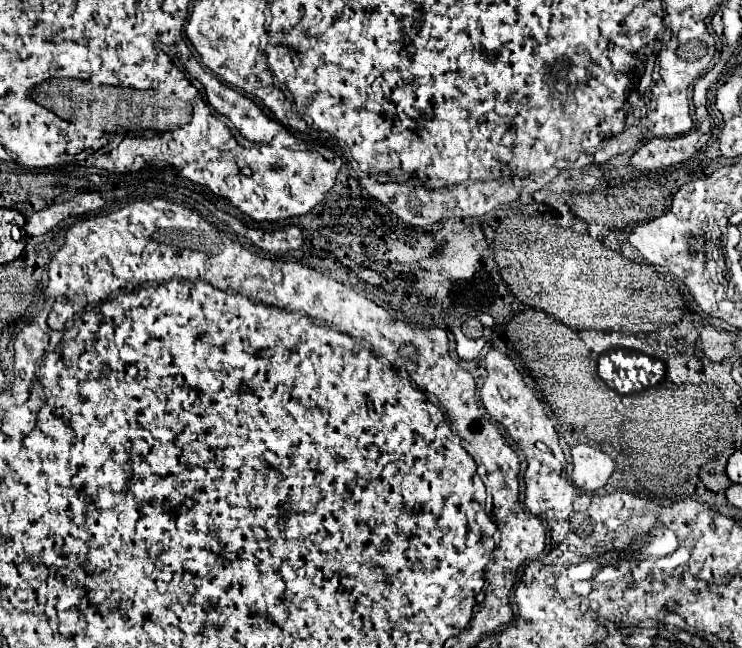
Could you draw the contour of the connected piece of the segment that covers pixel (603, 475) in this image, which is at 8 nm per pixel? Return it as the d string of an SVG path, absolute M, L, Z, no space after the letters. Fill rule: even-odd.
M583 444L571 448L571 458L575 466L573 482L589 492L603 488L615 468L615 462L607 454Z

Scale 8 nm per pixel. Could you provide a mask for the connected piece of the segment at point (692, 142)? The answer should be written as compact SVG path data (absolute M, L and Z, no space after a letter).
M691 130L685 136L677 138L655 138L643 144L629 160L629 166L635 170L661 170L689 160L701 146L703 134Z

